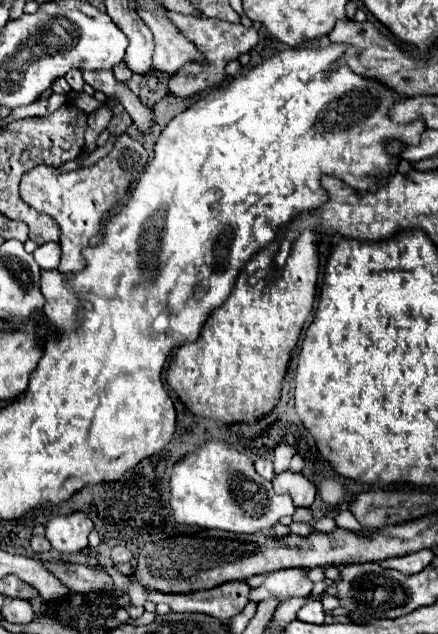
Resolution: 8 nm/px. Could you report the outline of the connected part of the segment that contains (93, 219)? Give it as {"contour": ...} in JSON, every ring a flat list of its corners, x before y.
{"contour":[[120,134,114,142,114,148,94,166,80,168,68,174,60,174,56,168,48,166,36,166,22,176,20,196,26,200,26,204,36,208,38,212,52,216,60,224,60,272,80,272,86,266,82,250,88,246,90,238,100,232,104,216,120,204,120,200,126,196,132,178,138,174,138,170,142,172,146,162,148,154,144,146,138,140,132,140,128,134]]}

